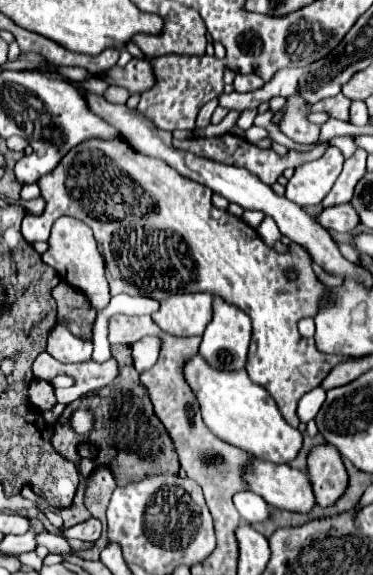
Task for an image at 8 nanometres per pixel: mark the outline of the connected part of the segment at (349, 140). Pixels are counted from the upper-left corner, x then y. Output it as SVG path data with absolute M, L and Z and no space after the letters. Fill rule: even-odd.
M335 136L335 138L329 140L329 144L331 144L331 146L337 146L337 148L343 152L345 160L347 160L347 158L351 158L351 154L355 154L355 150L357 150L357 146L355 146L353 140L355 140L355 136Z

